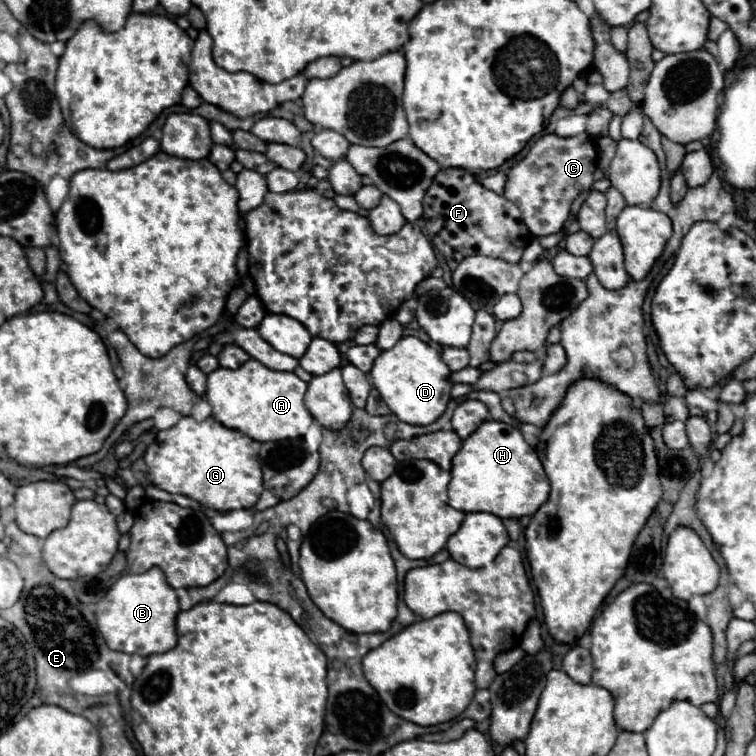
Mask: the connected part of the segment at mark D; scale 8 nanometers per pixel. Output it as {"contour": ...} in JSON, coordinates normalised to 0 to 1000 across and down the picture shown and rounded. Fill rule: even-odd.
{"contour":[[[532,446],[516,464],[505,464],[489,491],[495,512],[516,538],[516,544],[534,560],[569,562],[587,544],[595,530],[595,488],[582,467],[550,446]]]}

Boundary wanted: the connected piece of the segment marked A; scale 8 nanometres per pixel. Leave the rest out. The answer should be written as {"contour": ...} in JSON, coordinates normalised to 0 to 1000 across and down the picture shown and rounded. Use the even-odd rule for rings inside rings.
{"contour":[[[339,475],[325,478],[312,491],[288,485],[275,496],[272,528],[280,536],[280,549],[296,565],[320,570],[336,583],[373,583],[399,578],[413,562],[413,549],[402,538],[402,520],[407,509],[389,493],[362,491]]]}

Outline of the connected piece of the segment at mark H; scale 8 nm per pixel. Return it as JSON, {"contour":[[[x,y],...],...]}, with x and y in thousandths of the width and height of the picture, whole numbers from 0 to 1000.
{"contour":[[[638,560],[598,607],[598,634],[593,642],[593,668],[614,676],[643,676],[661,687],[706,681],[728,652],[728,639],[709,597],[693,583],[688,567],[661,560]]]}

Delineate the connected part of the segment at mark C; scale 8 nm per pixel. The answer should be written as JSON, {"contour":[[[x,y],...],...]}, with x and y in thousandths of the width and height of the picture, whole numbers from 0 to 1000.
{"contour":[[[767,176],[751,184],[743,184],[738,179],[717,179],[701,194],[698,205],[675,224],[667,261],[685,271],[704,311],[730,311],[746,300],[749,290],[754,287],[759,263],[786,242],[786,224],[788,189],[778,176]]]}

